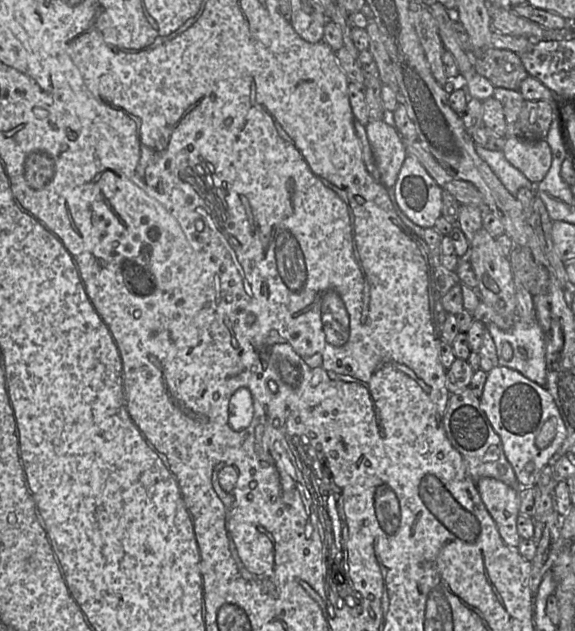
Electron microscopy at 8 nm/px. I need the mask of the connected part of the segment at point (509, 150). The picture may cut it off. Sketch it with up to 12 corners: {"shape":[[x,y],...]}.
{"shape":[[510,137],[501,151],[534,185],[546,176],[545,139]]}

